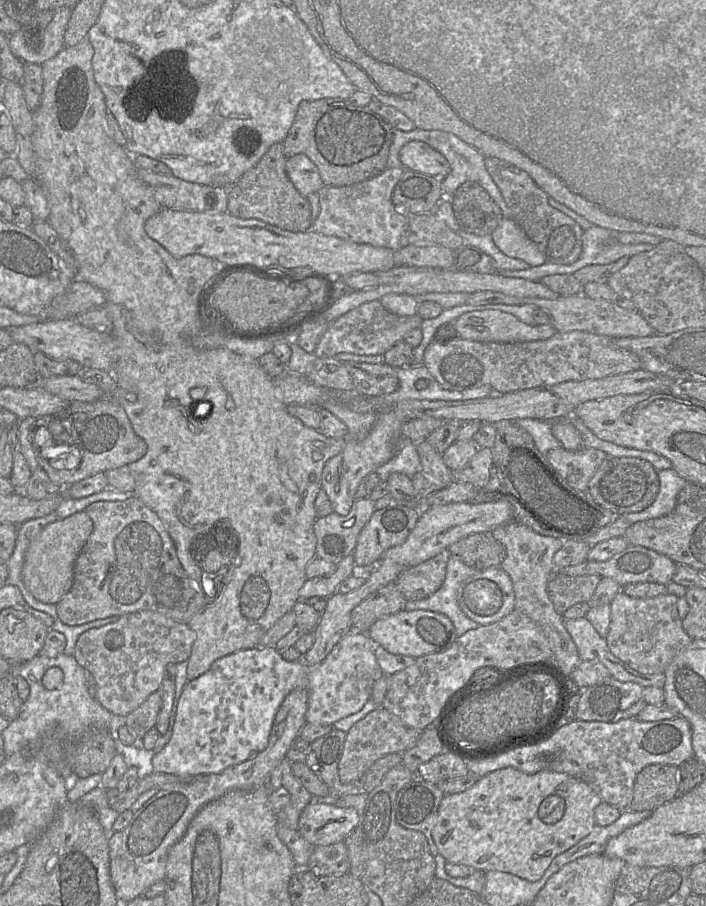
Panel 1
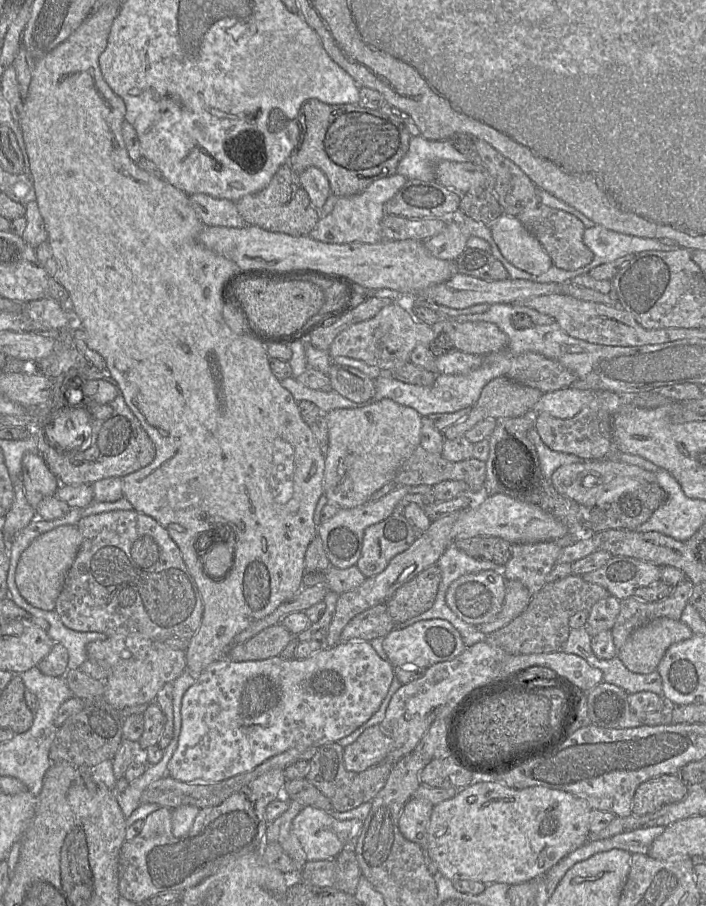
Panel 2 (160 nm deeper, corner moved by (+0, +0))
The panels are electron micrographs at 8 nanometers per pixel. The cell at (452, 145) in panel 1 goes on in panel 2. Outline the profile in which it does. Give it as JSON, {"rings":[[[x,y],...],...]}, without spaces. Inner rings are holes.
{"rings":[[[423,136],[411,137],[406,155],[397,167],[397,174],[407,179],[435,180],[435,166],[441,161],[467,162],[469,158],[459,152],[451,140],[427,140]]]}

